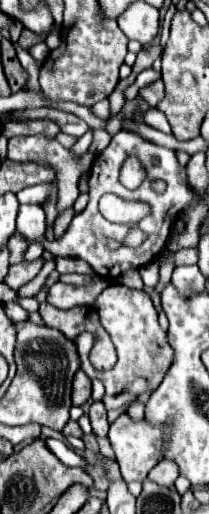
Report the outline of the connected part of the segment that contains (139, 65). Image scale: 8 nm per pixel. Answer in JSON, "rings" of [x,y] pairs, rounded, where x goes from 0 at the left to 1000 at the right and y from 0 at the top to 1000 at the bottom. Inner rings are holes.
{"rings":[[[727,88],[708,99],[670,99],[660,103],[660,115],[651,115],[651,123],[641,123],[641,146],[660,146],[670,138],[689,138],[699,130],[727,130],[727,123],[737,123],[737,115],[766,107],[766,99],[775,99],[775,91],[766,88]]]}

